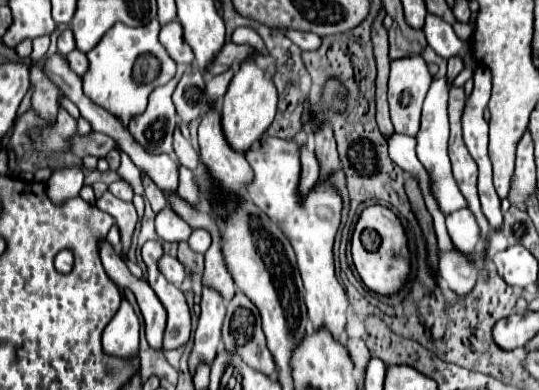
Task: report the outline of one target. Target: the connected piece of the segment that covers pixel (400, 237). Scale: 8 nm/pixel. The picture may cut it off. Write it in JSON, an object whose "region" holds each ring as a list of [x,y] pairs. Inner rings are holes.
{"region":[[[372,205],[372,207],[366,207],[358,221],[356,221],[356,227],[354,227],[354,233],[352,233],[352,261],[354,261],[354,267],[360,275],[360,279],[364,281],[364,285],[376,293],[384,293],[384,295],[390,295],[390,293],[396,293],[408,279],[408,273],[410,273],[410,251],[408,251],[408,241],[406,241],[406,233],[402,229],[402,223],[400,219],[388,209],[388,207],[382,207],[382,205]],[[364,229],[376,229],[382,243],[380,243],[380,249],[376,253],[370,253],[362,247],[360,243],[360,233]]]}

